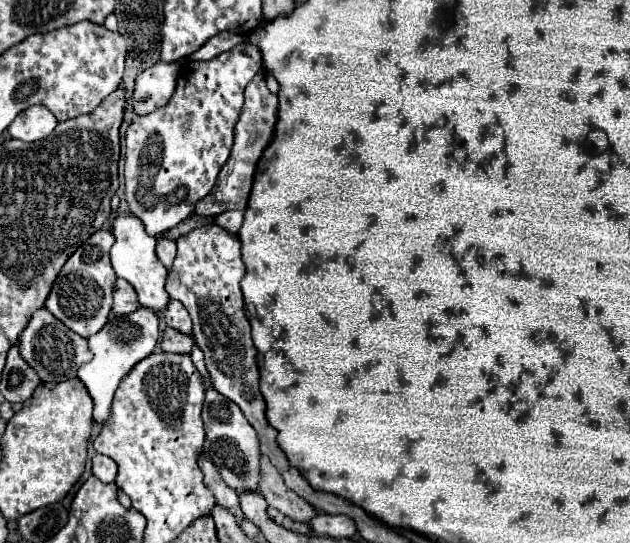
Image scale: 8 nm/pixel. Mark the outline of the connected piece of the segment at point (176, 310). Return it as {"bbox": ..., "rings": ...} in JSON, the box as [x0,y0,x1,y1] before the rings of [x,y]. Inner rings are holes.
{"bbox":[166,300,192,334],"rings":[[[170,300],[168,308],[166,308],[166,324],[182,334],[192,334],[192,320],[186,312],[186,308],[182,306],[182,302],[178,300]]]}

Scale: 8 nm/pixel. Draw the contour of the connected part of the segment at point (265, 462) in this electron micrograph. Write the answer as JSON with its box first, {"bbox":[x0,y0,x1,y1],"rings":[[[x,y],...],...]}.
{"bbox":[258,454,316,524],"rings":[[[260,454],[260,482],[258,482],[258,486],[260,486],[262,496],[266,496],[266,502],[272,508],[286,514],[288,518],[308,524],[310,518],[316,516],[316,510],[304,498],[300,498],[296,492],[286,488],[280,472],[270,464],[270,460],[264,454]]]}

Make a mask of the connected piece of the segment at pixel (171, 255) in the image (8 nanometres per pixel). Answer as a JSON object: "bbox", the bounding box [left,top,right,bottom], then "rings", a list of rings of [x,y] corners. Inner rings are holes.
{"bbox":[156,238,176,268],"rings":[[[158,238],[158,246],[156,246],[156,256],[160,258],[160,262],[170,268],[170,264],[176,258],[176,242],[170,238]]]}

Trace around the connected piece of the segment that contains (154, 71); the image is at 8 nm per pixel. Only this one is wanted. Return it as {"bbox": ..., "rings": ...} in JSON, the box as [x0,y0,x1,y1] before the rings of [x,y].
{"bbox":[130,62,180,116],"rings":[[[156,62],[152,68],[140,72],[134,80],[134,92],[130,98],[132,112],[136,116],[144,116],[162,108],[176,88],[178,70],[180,64],[176,62],[174,64]]]}

